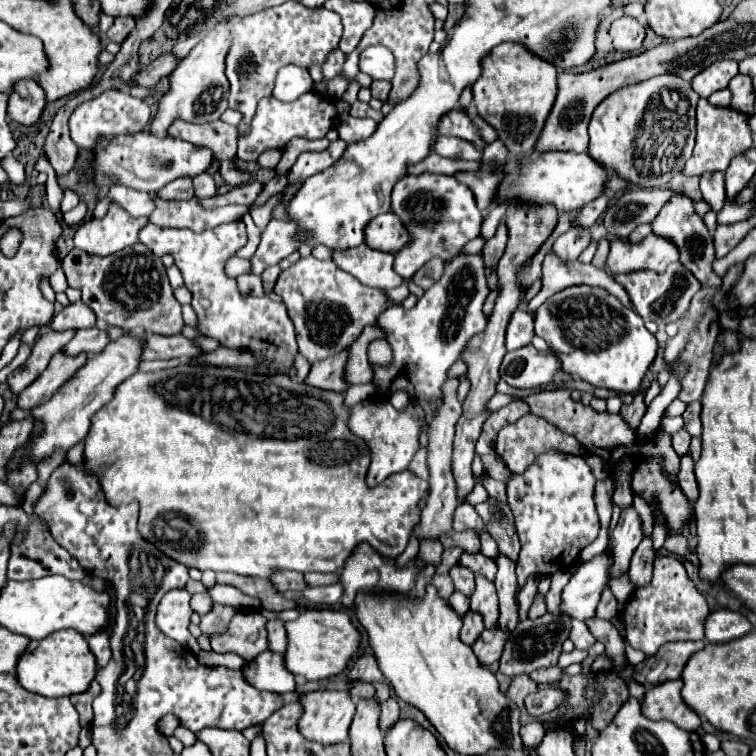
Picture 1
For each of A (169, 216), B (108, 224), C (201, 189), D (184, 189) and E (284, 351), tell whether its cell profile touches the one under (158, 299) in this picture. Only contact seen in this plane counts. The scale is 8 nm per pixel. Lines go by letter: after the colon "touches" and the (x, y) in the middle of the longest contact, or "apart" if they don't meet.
A: apart
B: touches (104, 255)
C: apart
D: apart
E: touches (149, 248)

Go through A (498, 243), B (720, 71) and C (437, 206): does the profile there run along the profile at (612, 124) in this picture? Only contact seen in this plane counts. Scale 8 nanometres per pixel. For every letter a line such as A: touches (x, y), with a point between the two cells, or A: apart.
A: apart
B: touches (694, 89)
C: apart

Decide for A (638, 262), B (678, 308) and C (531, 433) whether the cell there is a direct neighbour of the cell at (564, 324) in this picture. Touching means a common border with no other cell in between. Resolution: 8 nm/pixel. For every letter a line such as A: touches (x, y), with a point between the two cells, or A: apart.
A: apart
B: touches (638, 314)
C: apart

